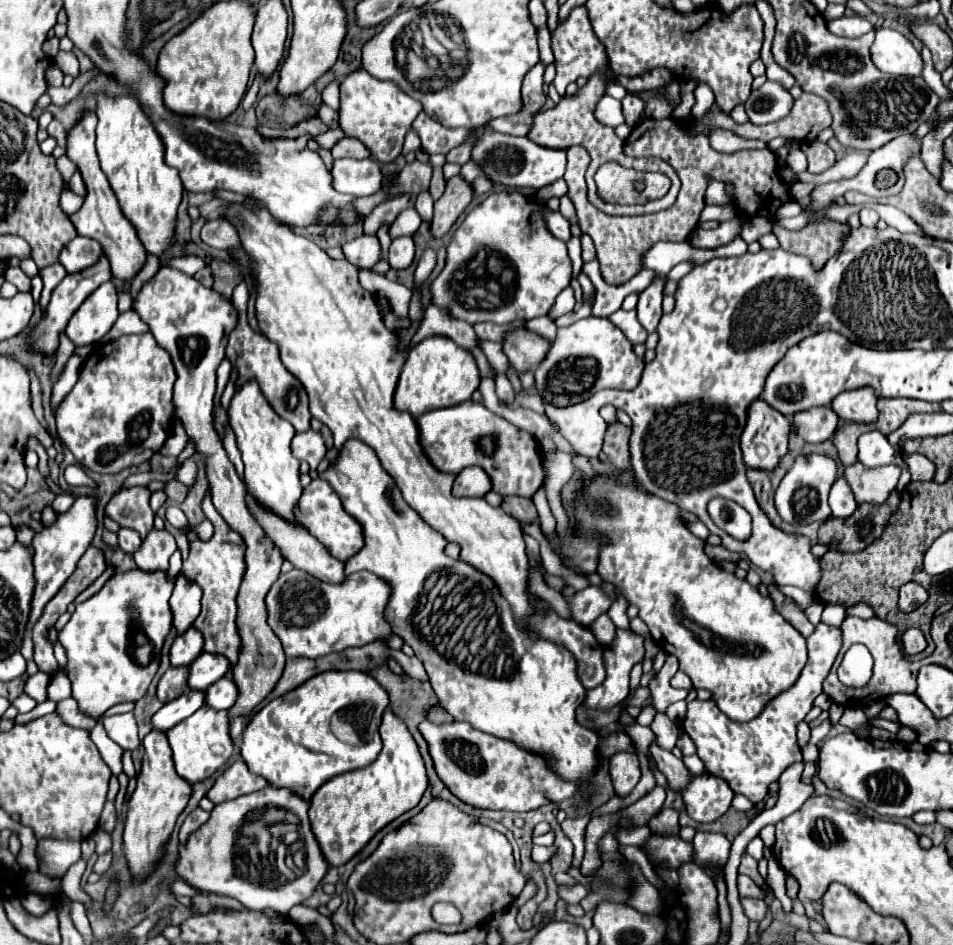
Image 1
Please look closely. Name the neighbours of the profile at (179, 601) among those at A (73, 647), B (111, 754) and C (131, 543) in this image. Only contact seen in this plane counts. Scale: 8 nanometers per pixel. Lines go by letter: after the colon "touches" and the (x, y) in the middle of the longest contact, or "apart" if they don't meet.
A: touches (169, 604)
B: apart
C: apart

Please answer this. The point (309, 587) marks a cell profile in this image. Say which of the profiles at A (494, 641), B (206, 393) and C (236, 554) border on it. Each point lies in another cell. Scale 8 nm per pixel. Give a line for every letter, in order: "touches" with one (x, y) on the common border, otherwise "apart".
A: touches (389, 595)
B: touches (267, 618)
C: apart

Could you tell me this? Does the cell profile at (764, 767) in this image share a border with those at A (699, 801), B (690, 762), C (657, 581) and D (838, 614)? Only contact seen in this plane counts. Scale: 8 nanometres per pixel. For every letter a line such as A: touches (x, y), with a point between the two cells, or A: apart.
A: touches (723, 780)
B: touches (702, 762)
C: touches (770, 700)
D: touches (830, 624)

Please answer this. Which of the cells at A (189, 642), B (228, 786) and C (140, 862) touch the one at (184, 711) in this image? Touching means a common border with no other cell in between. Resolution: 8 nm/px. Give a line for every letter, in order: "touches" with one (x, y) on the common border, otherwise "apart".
A: apart
B: apart
C: touches (159, 730)

